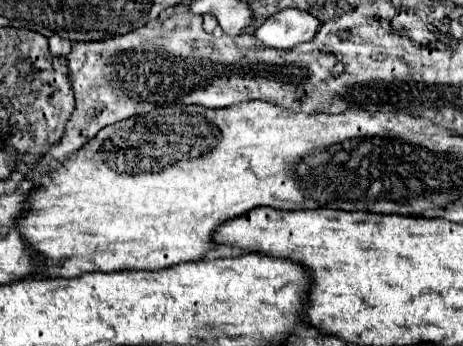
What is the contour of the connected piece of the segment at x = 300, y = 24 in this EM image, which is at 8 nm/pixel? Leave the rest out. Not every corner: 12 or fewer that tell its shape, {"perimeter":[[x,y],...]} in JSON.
{"perimeter":[[286,8],[258,26],[252,38],[292,50],[312,40],[320,22]]}

